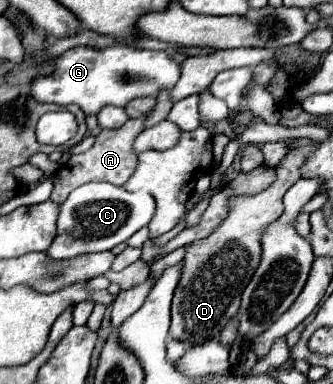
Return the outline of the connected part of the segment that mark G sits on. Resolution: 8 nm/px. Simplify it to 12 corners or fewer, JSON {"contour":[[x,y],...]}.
{"contour":[[75,47],[31,81],[39,103],[97,115],[179,79],[165,51]]}

